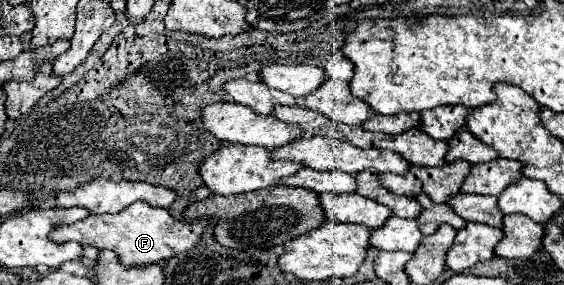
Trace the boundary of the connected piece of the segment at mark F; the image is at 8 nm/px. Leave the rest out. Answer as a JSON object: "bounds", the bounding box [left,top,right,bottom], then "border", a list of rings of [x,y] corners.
{"bounds":[48,202,208,266],"border":[[[134,202],[126,210],[118,214],[90,214],[88,218],[54,228],[48,238],[54,242],[68,242],[74,240],[82,246],[94,246],[98,250],[108,248],[118,254],[120,264],[124,266],[140,266],[140,264],[158,264],[160,260],[168,260],[168,256],[176,256],[196,240],[200,240],[200,232],[204,230],[208,222],[206,220],[194,220],[194,222],[180,222],[170,216],[166,208],[154,208],[148,202]]]}

